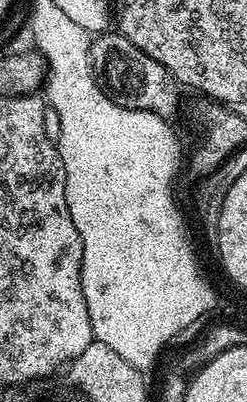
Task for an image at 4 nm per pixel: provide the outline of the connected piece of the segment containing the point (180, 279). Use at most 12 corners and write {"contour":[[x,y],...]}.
{"contour":[[61,22],[43,92],[93,339],[138,370],[202,319],[166,117],[77,68]]}

